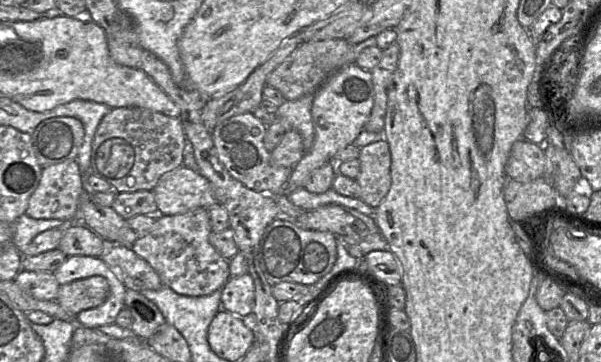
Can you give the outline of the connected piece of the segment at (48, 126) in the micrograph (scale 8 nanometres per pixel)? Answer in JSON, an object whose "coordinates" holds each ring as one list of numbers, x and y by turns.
{"coordinates":[[75,117,42,121,32,133,32,147,43,167,75,160,84,139,84,126]]}

